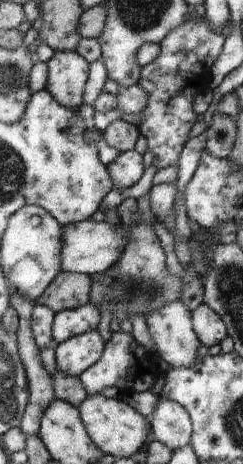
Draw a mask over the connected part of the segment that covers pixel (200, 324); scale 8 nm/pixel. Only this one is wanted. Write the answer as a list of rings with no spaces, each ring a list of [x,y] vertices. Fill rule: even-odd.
[[[204,302],[193,310],[194,331],[197,331],[202,344],[209,348],[220,344],[220,341],[226,337],[227,327],[218,312]]]

